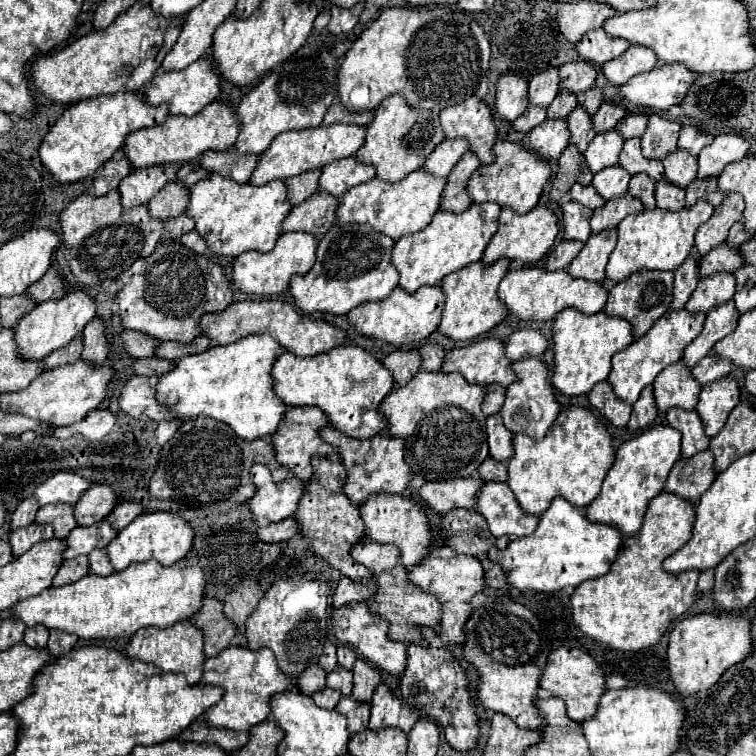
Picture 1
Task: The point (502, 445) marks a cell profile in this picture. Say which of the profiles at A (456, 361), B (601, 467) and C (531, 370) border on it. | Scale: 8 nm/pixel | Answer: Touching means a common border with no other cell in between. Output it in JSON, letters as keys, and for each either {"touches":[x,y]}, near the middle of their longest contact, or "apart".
{"A":"apart","B":{"touches":[513,448]},"C":{"touches":[505,425]}}

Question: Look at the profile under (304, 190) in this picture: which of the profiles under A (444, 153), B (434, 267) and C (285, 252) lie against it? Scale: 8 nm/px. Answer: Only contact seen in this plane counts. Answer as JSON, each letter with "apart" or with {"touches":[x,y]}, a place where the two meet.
{"A":"apart","B":"apart","C":"apart"}

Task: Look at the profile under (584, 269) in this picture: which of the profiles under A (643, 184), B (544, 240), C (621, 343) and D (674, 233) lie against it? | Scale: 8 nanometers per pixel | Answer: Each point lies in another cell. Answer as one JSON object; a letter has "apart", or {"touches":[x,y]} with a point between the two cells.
{"A":"apart","B":"apart","C":"apart","D":{"touches":[611,253]}}

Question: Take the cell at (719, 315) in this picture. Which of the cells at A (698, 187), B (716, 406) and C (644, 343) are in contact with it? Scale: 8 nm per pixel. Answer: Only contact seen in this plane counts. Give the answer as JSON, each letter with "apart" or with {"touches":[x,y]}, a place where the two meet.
{"A":"apart","B":"apart","C":{"touches":[695,337]}}

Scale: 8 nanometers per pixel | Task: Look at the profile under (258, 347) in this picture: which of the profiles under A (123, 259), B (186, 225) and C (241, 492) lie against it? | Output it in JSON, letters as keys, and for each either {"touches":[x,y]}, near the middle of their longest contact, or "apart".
{"A":"apart","B":"apart","C":{"touches":[228,425]}}

